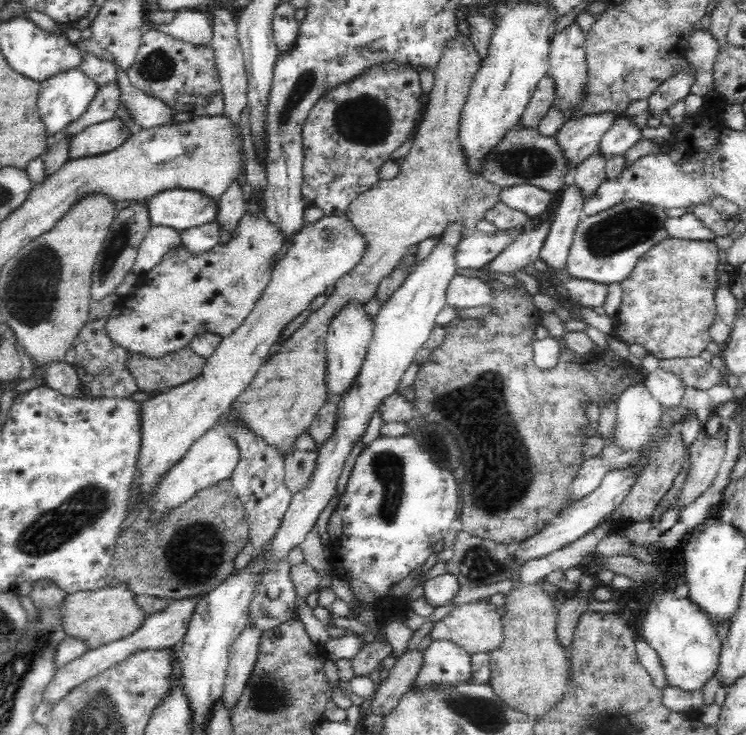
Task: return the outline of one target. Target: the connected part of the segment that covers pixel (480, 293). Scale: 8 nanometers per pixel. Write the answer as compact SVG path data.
M458 272L446 286L446 305L458 308L476 308L492 300L490 286L478 275Z

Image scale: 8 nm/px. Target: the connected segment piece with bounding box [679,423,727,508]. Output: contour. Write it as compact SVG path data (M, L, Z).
M726 423L714 435L702 430L690 447L690 470L679 492L679 504L684 508L699 498L716 478L727 449L726 430Z

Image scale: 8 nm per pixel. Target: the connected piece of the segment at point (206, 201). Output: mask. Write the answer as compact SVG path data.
M178 188L174 190L162 190L162 192L156 192L154 196L146 198L146 201L142 203L148 209L151 226L167 226L180 233L183 230L214 221L218 212L216 201L212 201L210 197L195 190Z

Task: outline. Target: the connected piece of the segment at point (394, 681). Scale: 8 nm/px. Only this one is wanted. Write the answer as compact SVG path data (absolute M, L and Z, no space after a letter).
M417 648L408 649L389 670L387 679L375 689L371 700L372 713L384 716L393 712L399 698L414 686L422 665L423 652Z

